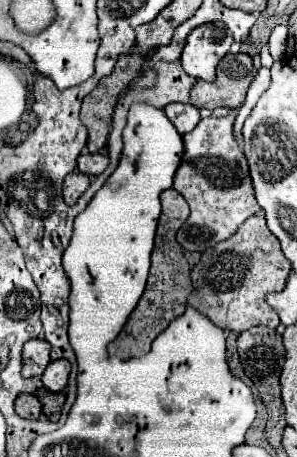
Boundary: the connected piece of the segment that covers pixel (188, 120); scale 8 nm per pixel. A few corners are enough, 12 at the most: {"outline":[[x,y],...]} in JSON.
{"outline":[[169,104],[165,114],[179,134],[191,132],[201,120],[193,104]]}

